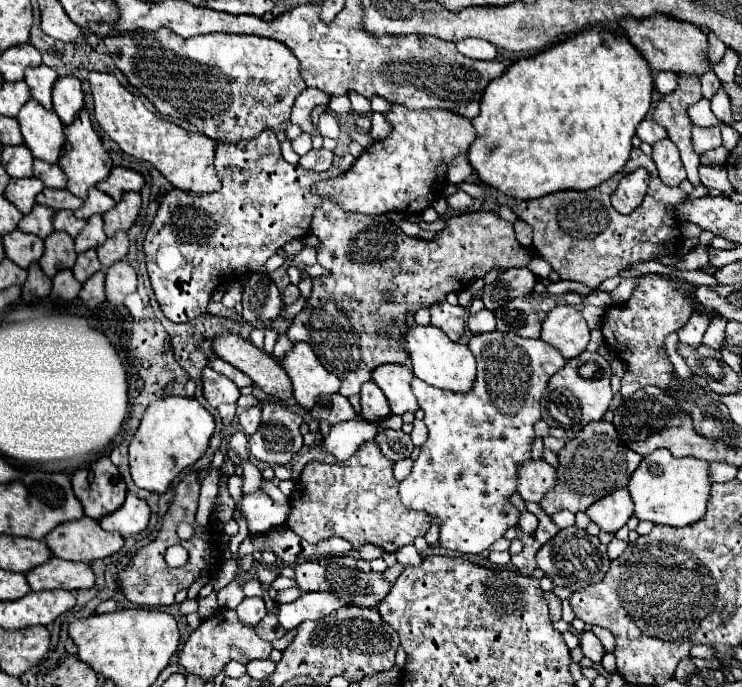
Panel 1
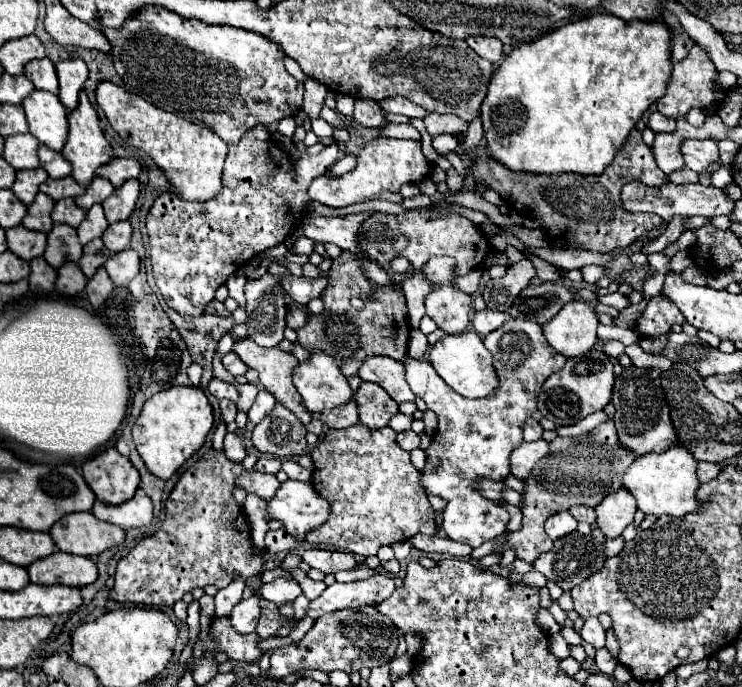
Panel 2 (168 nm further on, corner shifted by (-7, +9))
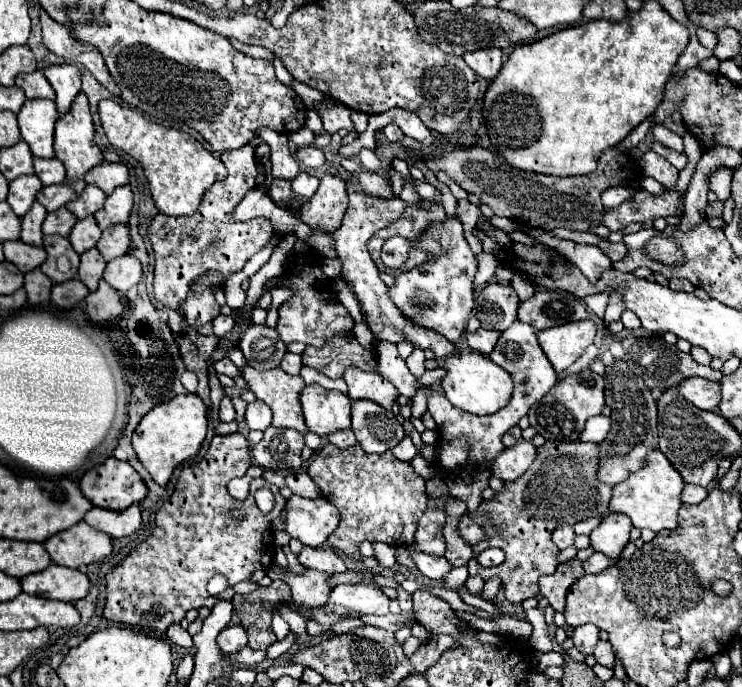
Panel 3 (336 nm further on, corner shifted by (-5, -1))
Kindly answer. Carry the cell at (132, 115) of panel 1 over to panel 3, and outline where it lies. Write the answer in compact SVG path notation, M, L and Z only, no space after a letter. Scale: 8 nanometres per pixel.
M100 100L98 104L100 120L108 142L116 148L132 156L136 162L142 164L146 178L150 182L150 192L164 214L172 216L190 216L202 202L204 192L218 180L224 180L226 166L222 160L206 150L196 138L188 132L160 126L140 112L118 104L116 100Z

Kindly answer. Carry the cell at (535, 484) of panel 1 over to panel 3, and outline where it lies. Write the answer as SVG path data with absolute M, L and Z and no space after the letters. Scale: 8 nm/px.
M518 440L512 448L506 448L500 458L492 462L492 474L504 482L518 480L530 464L536 460L536 446L526 440Z

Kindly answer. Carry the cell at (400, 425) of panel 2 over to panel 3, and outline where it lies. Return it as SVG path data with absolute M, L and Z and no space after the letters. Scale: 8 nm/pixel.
M418 392L412 400L412 418L420 418L426 412L426 396L424 392Z

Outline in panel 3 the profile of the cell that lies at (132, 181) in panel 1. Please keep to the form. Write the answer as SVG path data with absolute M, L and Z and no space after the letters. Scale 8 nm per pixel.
M102 162L92 172L88 172L86 182L98 186L104 194L112 194L114 188L130 182L130 174L128 174L128 168L124 164Z

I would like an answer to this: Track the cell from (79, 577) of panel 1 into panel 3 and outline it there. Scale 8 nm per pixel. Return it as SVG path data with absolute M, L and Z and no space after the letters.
M52 564L42 572L24 576L20 584L26 594L64 602L76 602L90 590L90 580L84 572L58 564Z

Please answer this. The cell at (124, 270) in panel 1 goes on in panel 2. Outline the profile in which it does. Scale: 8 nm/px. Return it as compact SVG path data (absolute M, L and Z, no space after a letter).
M128 248L128 250L122 250L118 254L112 254L106 262L106 272L108 276L112 278L112 282L116 286L128 286L128 282L138 274L140 270L140 258L138 258L138 252Z

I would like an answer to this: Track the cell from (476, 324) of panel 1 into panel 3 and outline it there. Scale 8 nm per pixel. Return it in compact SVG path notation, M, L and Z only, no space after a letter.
M480 328L476 332L468 332L466 334L466 340L468 340L468 346L472 350L488 356L492 352L498 336L500 336L500 332L496 332L496 330L484 330L484 328Z

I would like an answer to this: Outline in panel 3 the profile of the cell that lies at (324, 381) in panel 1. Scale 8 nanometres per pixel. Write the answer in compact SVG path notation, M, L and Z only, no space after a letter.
M310 384L300 394L302 412L310 432L326 436L328 432L350 428L352 400L336 390L326 390L320 384Z

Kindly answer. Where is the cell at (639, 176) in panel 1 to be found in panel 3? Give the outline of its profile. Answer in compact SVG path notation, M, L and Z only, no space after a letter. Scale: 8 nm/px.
M638 190L630 200L622 202L618 208L610 208L604 214L604 226L608 226L612 232L618 232L620 228L632 224L632 222L654 222L658 218L678 216L680 214L680 200L682 196L672 190L664 194L650 194L646 190Z

